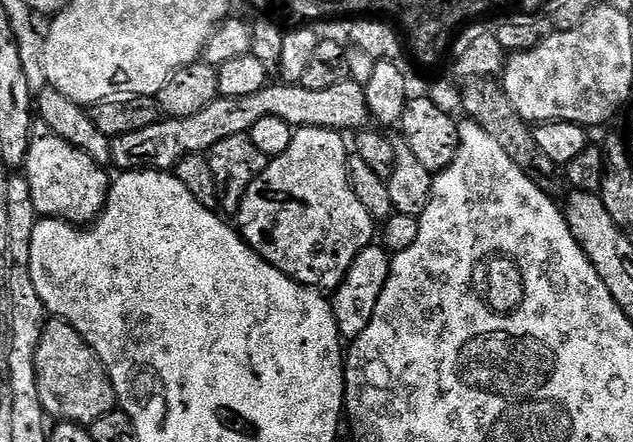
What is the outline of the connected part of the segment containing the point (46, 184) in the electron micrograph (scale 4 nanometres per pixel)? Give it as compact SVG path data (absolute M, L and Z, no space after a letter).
M49 132L40 134L31 137L24 167L28 188L32 188L32 204L36 204L36 212L42 218L59 218L72 226L89 227L102 215L106 198L110 194L112 178L106 175L107 167L92 160L92 156L84 156L80 148L68 144L68 140L60 136Z

